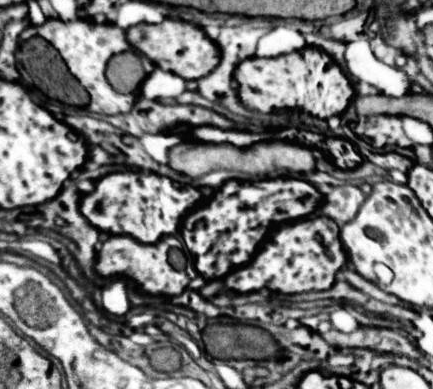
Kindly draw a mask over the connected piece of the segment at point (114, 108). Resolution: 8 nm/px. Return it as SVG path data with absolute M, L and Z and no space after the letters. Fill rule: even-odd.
M46 19L44 25L36 27L36 35L40 35L42 39L46 39L48 43L52 43L58 49L58 53L64 59L64 63L68 65L70 73L88 91L88 95L90 95L88 111L102 113L102 115L118 115L118 113L128 113L134 107L136 97L114 91L104 75L108 59L112 55L118 55L118 53L124 53L130 49L130 43L126 41L126 33L122 29L118 29L116 25L110 25L110 23L104 23L104 25L88 23L84 19L74 19L74 21L66 21L66 23L60 19Z

